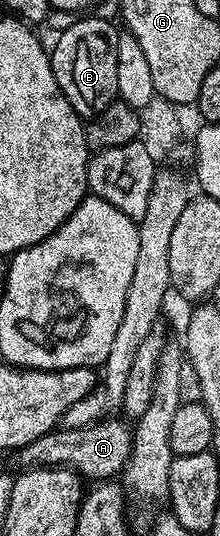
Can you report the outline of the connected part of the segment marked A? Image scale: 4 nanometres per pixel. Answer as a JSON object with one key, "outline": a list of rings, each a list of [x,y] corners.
{"outline":[[[104,418],[97,424],[89,424],[86,428],[63,428],[36,438],[36,442],[28,442],[28,446],[17,449],[16,456],[22,466],[45,466],[47,468],[71,468],[79,476],[90,482],[106,482],[117,477],[126,467],[134,433],[125,419],[110,420]]]}

